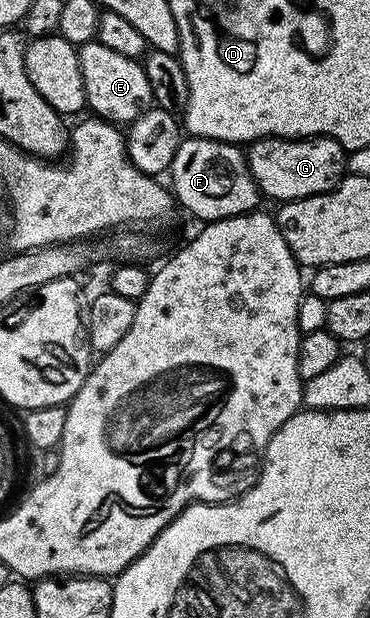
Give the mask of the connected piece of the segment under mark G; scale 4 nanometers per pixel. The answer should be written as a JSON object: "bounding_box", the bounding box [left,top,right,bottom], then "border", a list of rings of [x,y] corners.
{"bounding_box":[245,136,348,202],"border":[[[266,136],[263,140],[251,140],[245,149],[246,165],[258,184],[263,197],[277,202],[303,200],[316,194],[331,192],[348,172],[348,153],[331,136],[304,136],[297,140],[286,140],[282,136]]]}

